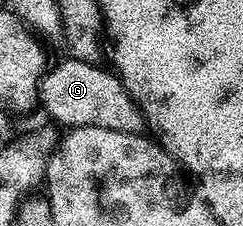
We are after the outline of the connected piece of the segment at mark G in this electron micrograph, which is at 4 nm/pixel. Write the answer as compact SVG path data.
M66 58L59 65L48 67L44 71L39 81L38 103L43 104L43 108L48 112L50 119L56 125L64 129L72 128L104 128L105 130L117 130L118 132L138 132L142 133L145 128L145 117L143 109L138 108L133 102L133 98L125 90L123 81L119 79L114 71L106 72L103 68L98 68L95 62L90 59L76 60Z

